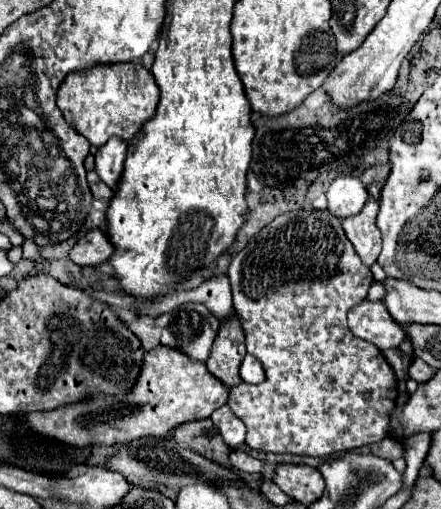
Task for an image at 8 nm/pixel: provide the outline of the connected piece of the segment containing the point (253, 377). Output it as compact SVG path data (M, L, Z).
M246 355L242 359L242 365L240 365L240 377L244 383L262 383L266 377L264 377L264 369L260 365L260 361L254 357L254 355Z

